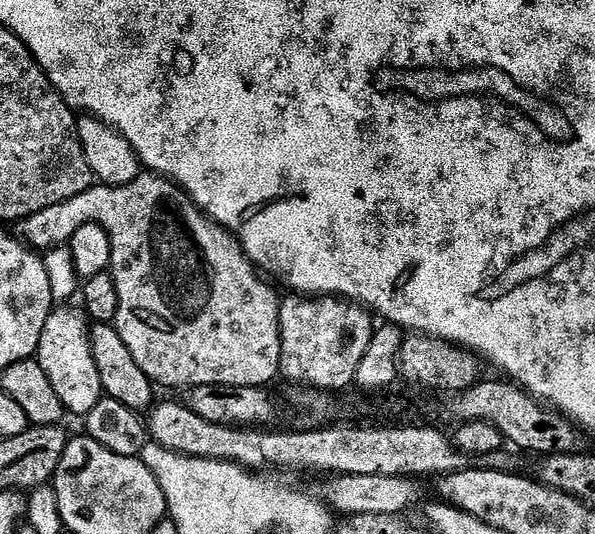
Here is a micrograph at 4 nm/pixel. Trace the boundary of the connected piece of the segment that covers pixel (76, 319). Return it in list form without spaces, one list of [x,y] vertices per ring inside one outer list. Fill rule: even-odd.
[[[61,306],[52,311],[35,356],[47,377],[51,377],[51,385],[55,385],[55,393],[59,393],[59,401],[63,401],[66,412],[78,417],[89,415],[103,398],[99,369],[93,356],[91,331],[88,326],[85,328],[86,316],[81,315]]]

